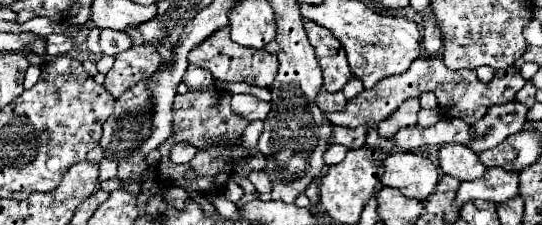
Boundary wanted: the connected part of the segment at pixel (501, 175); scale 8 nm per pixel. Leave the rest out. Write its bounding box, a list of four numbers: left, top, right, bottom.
[455,168,517,206]

